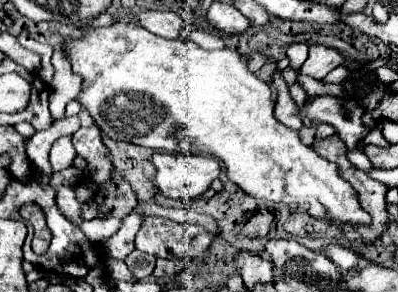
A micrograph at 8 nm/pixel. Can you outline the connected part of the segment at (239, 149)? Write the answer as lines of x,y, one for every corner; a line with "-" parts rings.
116,21
114,25
108,27
84,27
84,35
78,39
64,39
64,55
68,57
70,65
72,65
72,73
82,77
82,91
78,95
78,103
90,113
90,117
94,119
94,123
100,127
100,131
104,135
108,135
110,139
116,141
128,141
134,145
142,145
142,147
150,147
150,149
164,149
168,153
196,153
196,155
212,155
216,159
222,159
228,171
228,179
232,183
236,183
242,191
246,191
250,197
260,199
260,201
280,201
280,203
294,203
294,205
308,205
308,213
316,219
324,219
328,223
334,223
338,227
346,227
346,225
364,225
370,223
370,215
360,207
358,197
352,189
350,183
346,183
340,175
338,175
338,165
326,161
324,157
318,157
318,153
304,145
298,137
298,131
292,131
288,127
284,127
276,117
274,117
274,101
272,101
272,91
270,85
266,85
264,81
260,81
254,73
248,71
244,57
236,51
236,49
216,49
216,51
208,51
198,47
194,41
190,39
162,39
158,35
148,33
144,27
140,27
138,23
124,23
124,21

